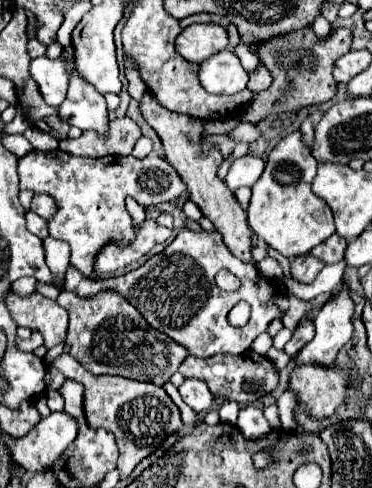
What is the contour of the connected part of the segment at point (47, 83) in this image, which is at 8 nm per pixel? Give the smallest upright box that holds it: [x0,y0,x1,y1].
[31,48,73,106]

